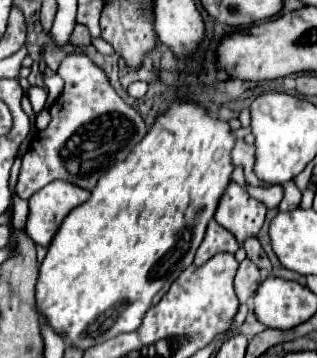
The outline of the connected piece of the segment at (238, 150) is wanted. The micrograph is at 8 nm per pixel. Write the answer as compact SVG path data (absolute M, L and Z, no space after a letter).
M237 140L231 150L231 160L233 164L241 164L245 168L245 180L251 186L265 186L257 180L257 176L253 176L253 146L247 146L243 140Z

